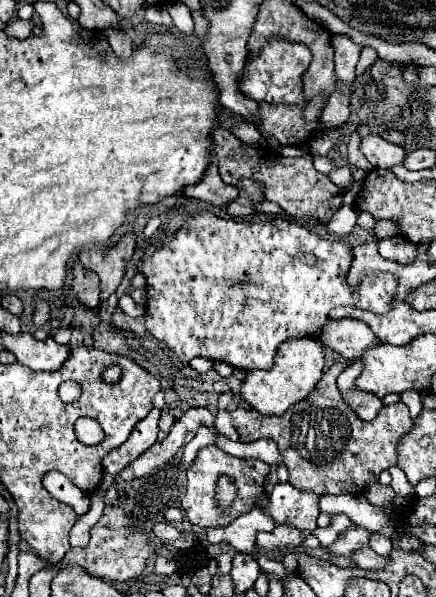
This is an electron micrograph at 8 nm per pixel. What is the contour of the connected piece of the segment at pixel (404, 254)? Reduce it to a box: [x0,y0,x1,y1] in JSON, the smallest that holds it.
[379,237,419,265]

